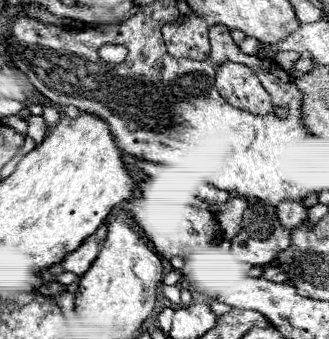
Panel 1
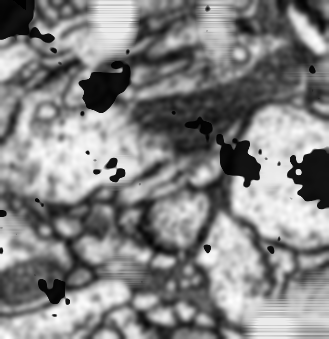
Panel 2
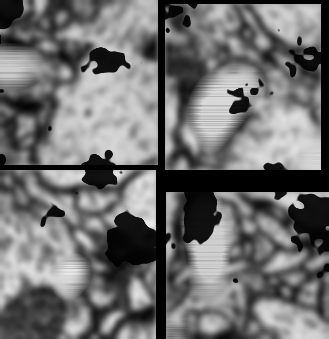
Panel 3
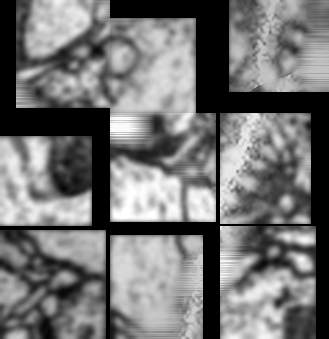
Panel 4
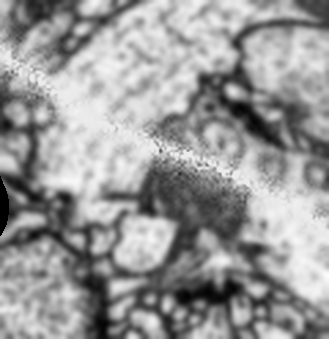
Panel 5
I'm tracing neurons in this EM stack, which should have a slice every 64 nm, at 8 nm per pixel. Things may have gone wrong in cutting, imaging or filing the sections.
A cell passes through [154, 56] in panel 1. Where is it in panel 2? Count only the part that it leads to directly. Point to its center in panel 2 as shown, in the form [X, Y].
[189, 114]

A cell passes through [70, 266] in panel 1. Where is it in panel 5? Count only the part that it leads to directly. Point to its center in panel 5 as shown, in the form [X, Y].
[98, 242]

